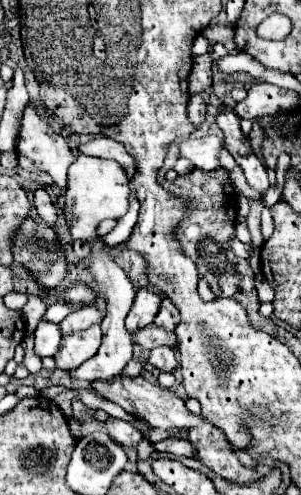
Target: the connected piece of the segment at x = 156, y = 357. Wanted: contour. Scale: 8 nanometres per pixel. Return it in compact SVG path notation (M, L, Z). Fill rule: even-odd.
M160 345L160 347L150 349L148 363L152 363L156 369L162 369L162 371L172 371L172 369L178 367L174 349L170 349L170 347L166 347L166 345Z

